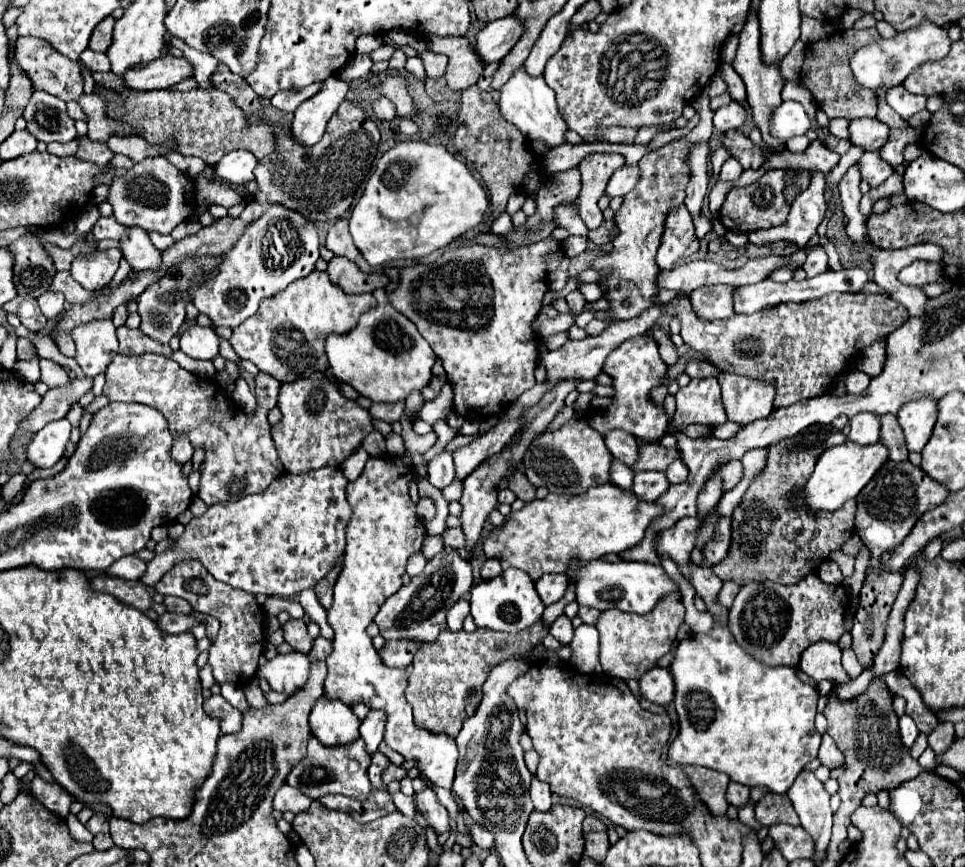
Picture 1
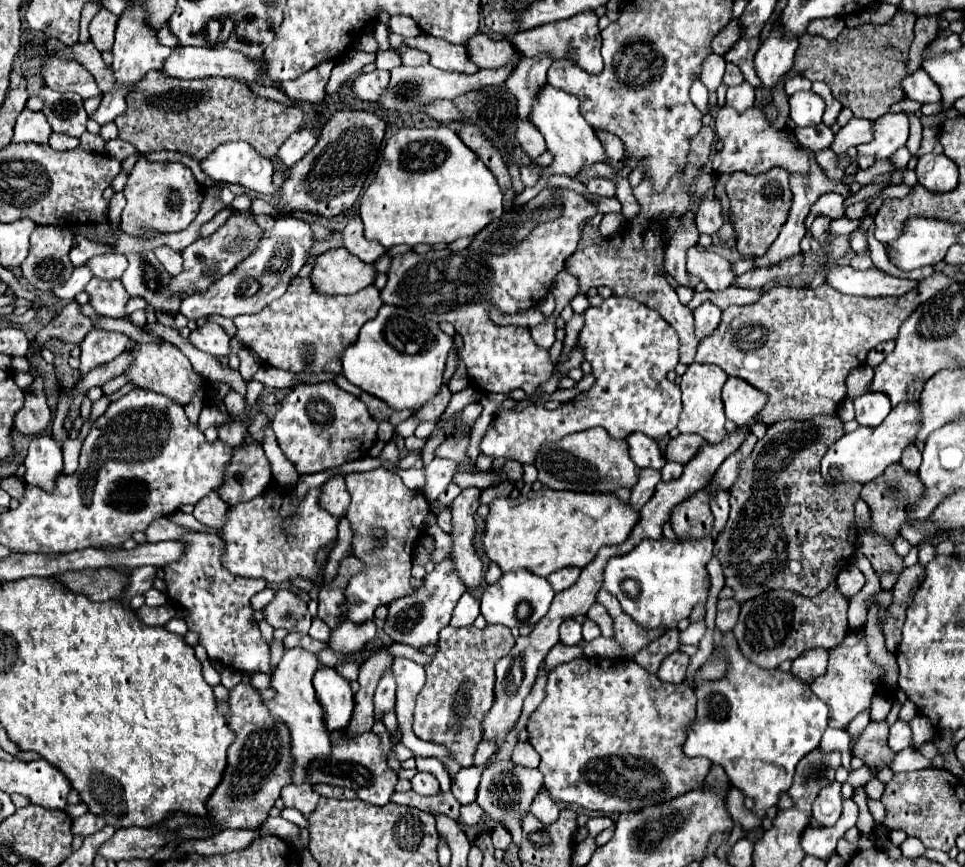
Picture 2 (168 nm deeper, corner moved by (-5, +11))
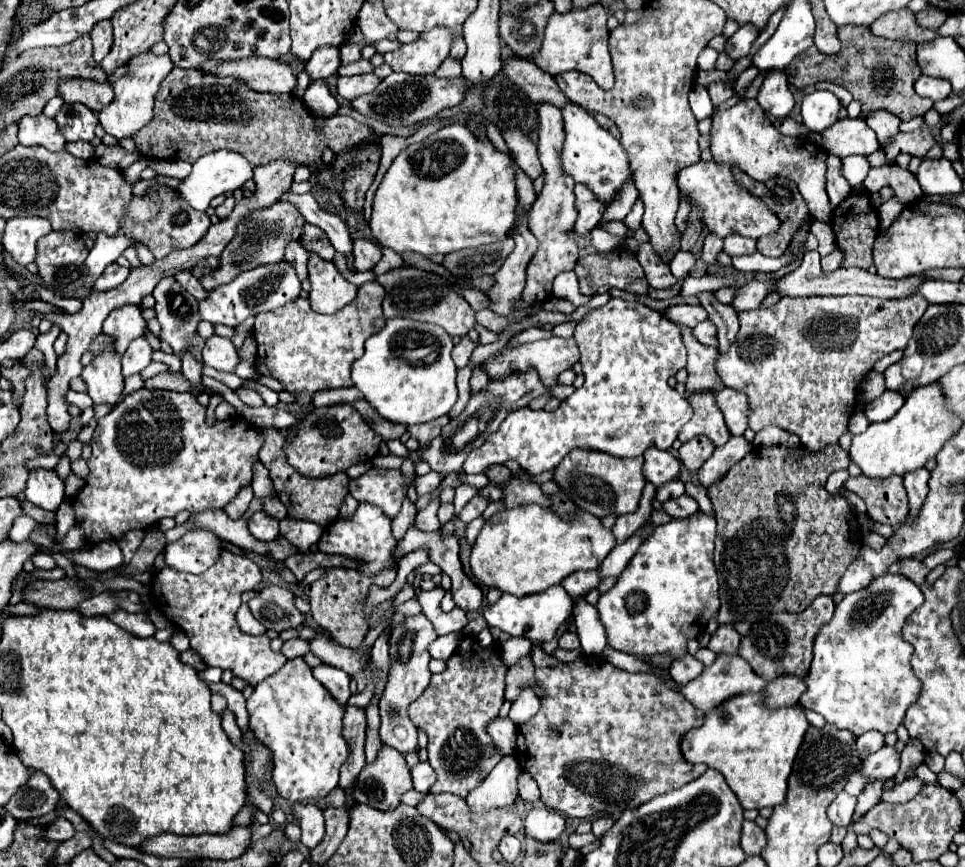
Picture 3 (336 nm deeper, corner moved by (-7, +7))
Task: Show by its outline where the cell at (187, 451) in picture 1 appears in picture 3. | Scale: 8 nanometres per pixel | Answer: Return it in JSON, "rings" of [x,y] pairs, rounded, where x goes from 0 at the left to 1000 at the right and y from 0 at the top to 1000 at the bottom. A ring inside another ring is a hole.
{"rings":[[[168,321],[164,325],[164,330],[160,332],[160,344],[162,344],[162,367],[168,376],[168,383],[166,383],[166,392],[168,394],[174,394],[176,401],[180,406],[189,406],[189,431],[201,441],[201,445],[207,445],[207,434],[209,434],[209,420],[201,415],[197,401],[199,401],[199,390],[203,388],[203,381],[205,381],[205,374],[207,374],[207,364],[205,364],[205,348],[203,344],[199,344],[197,337],[193,337],[180,321]]]}

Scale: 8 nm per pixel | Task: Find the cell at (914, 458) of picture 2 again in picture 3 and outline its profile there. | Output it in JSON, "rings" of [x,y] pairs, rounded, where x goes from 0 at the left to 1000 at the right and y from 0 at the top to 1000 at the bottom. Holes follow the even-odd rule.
{"rings":[[[960,540],[947,542],[947,544],[937,549],[937,561],[939,561],[939,567],[941,567],[941,584],[943,584],[941,595],[943,597],[949,595],[949,591],[958,581],[958,574],[962,570],[962,551],[964,551],[964,544]]]}

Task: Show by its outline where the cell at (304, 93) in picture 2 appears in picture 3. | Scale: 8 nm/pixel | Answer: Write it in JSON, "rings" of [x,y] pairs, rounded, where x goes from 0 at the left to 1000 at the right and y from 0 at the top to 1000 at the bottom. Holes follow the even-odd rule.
{"rings":[[[334,53],[319,69],[317,83],[319,83],[321,92],[336,92],[336,90],[348,85],[350,76],[352,76],[352,55],[350,53]]]}

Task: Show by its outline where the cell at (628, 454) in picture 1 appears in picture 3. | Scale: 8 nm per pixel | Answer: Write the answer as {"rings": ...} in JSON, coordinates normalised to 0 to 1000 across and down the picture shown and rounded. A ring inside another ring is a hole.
{"rings":[[[676,517],[667,524],[667,549],[684,563],[688,556],[705,549],[705,533],[694,521]]]}

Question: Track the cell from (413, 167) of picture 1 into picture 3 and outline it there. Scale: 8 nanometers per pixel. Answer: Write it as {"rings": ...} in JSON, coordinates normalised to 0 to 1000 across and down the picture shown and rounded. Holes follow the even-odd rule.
{"rings":[[[466,143],[460,145],[458,150],[454,150],[452,155],[444,157],[441,161],[433,164],[433,166],[425,166],[421,173],[417,173],[412,178],[412,182],[406,187],[406,191],[402,194],[390,226],[388,226],[388,235],[385,235],[385,251],[383,251],[383,265],[385,272],[398,284],[398,286],[406,286],[412,293],[427,288],[433,291],[437,295],[446,295],[446,293],[466,293],[470,288],[479,288],[479,286],[495,286],[502,281],[510,281],[510,279],[518,279],[524,272],[528,272],[528,268],[535,263],[535,240],[537,240],[537,226],[535,226],[535,196],[533,196],[533,182],[526,175],[518,175],[506,159],[495,159],[495,155],[485,145],[485,143]]]}

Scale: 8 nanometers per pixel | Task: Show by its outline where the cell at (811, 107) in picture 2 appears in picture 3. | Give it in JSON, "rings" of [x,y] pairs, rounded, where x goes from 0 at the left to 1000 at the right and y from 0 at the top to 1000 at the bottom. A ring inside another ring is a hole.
{"rings":[[[846,104],[833,111],[833,118],[831,118],[833,145],[841,152],[854,152],[858,145],[862,145],[868,138],[870,125],[873,120],[862,106]]]}

